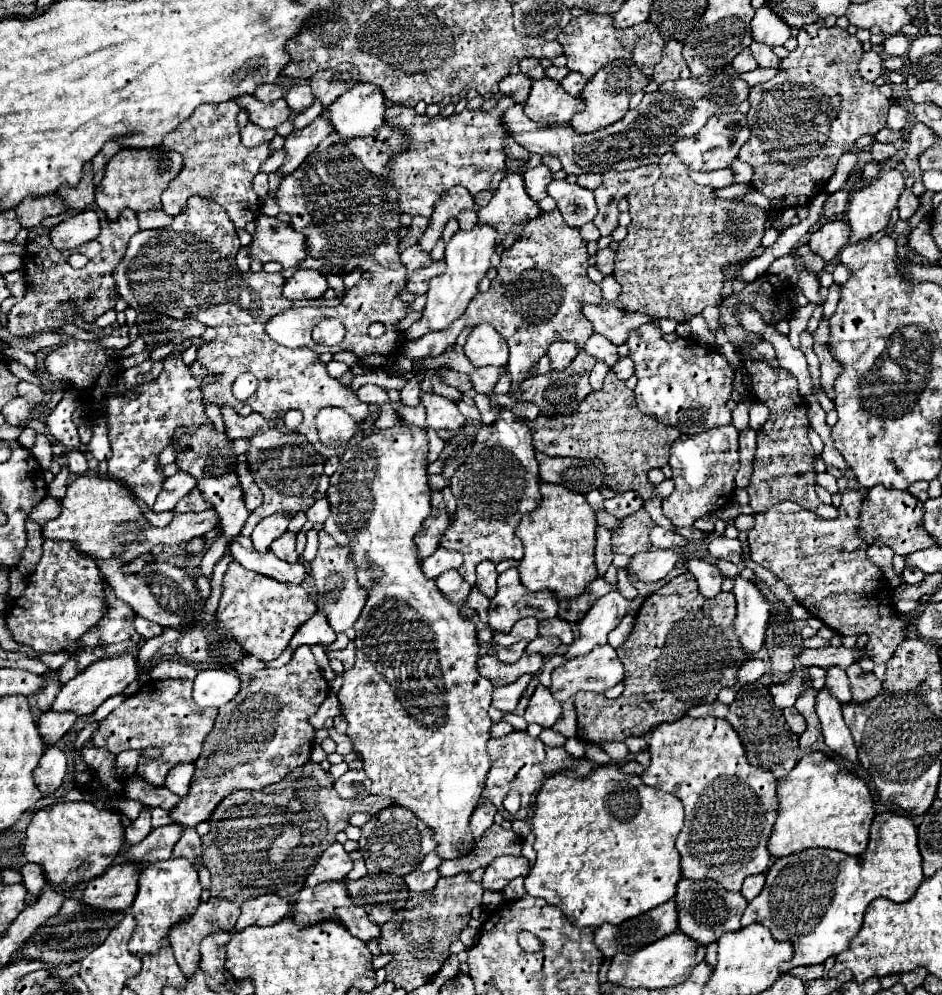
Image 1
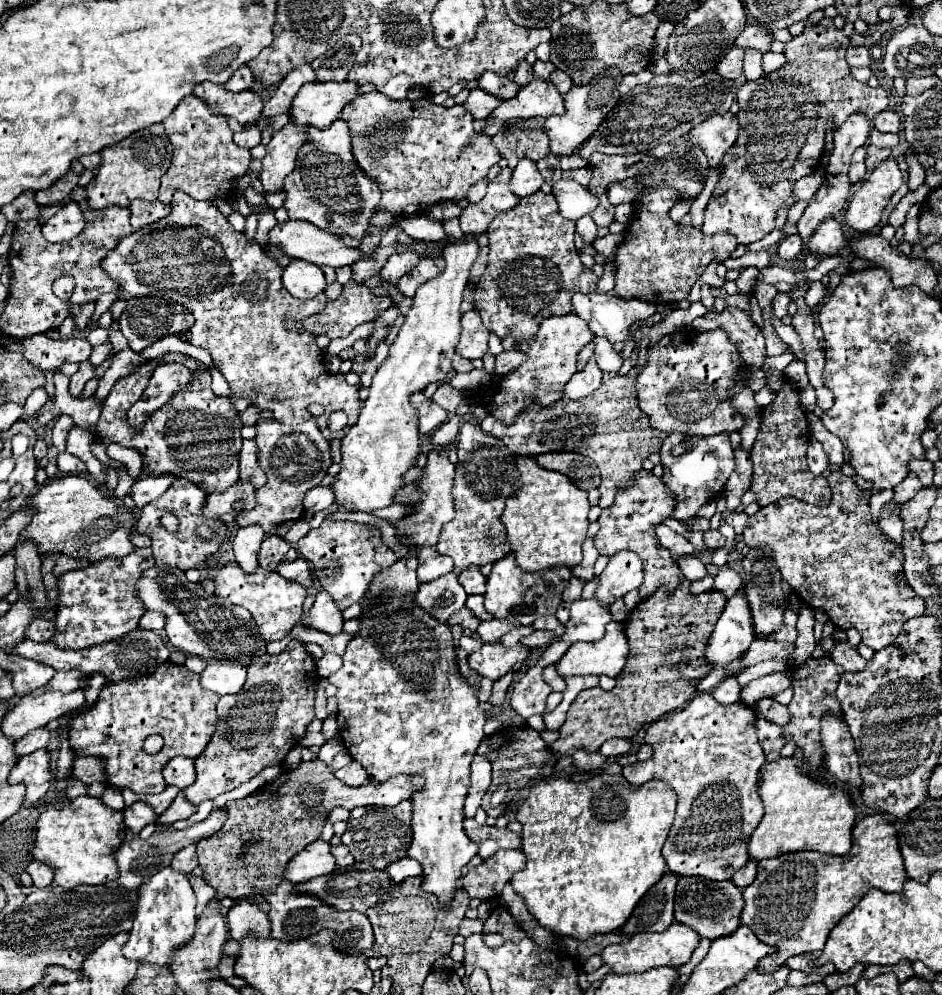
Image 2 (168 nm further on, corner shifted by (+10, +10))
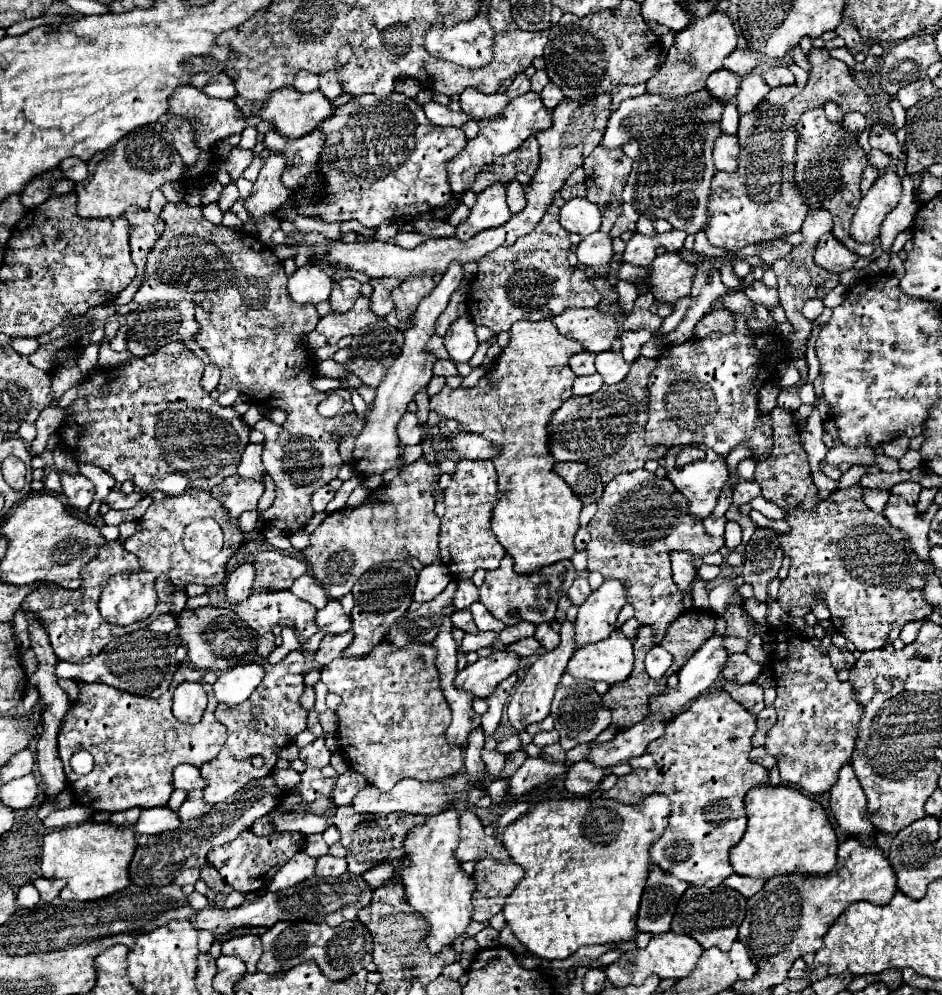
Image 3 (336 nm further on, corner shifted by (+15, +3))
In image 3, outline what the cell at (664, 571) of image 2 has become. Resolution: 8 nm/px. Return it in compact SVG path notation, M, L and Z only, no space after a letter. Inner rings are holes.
M646 469L620 473L606 485L604 495L596 503L598 511L588 525L588 531L592 535L592 541L586 547L588 571L598 571L604 575L604 579L618 579L626 583L626 601L634 607L636 619L640 625L654 627L654 645L658 645L664 639L668 625L676 621L680 613L684 613L682 593L672 579L670 553L686 551L686 553L704 557L708 553L716 553L724 545L724 537L708 535L702 525L702 519L692 515L680 515L680 521L684 523L676 525L676 535L674 535L674 505L686 505L686 503L688 499L674 489L668 477L660 479L654 473L648 473Z

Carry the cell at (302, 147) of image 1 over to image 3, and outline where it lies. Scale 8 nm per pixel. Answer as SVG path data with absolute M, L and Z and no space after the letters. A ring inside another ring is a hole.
M270 155L266 159L258 179L254 181L254 187L248 199L244 201L244 207L250 213L250 217L256 219L256 217L274 213L282 205L282 201L288 199L290 191L280 181L284 167L286 167L286 161L282 155Z

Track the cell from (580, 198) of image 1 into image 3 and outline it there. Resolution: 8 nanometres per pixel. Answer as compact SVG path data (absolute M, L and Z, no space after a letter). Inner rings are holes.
M570 199L560 209L560 223L566 231L578 233L582 237L596 233L600 229L602 215L594 203L588 203L586 199Z

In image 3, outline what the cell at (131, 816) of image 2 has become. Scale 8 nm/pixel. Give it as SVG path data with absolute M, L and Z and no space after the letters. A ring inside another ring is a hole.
M156 807L156 809L144 809L134 829L144 835L158 835L168 829L178 829L178 825L180 825L180 819L176 811L168 807Z

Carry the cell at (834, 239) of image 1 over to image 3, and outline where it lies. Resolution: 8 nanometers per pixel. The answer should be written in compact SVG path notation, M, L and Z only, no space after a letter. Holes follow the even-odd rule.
M828 233L820 239L816 253L814 253L816 265L820 265L822 269L832 271L832 273L842 273L842 271L852 269L856 259L858 259L858 255L852 253L850 249L846 249L842 243L838 243L832 233Z

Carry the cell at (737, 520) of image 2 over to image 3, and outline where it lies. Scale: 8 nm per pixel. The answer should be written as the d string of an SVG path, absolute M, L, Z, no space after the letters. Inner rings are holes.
M728 521L728 523L726 523L724 539L726 539L726 547L728 547L730 551L736 549L736 547L740 545L740 541L742 541L742 529L740 529L740 525L734 523L734 521Z

